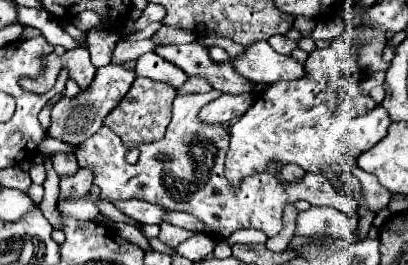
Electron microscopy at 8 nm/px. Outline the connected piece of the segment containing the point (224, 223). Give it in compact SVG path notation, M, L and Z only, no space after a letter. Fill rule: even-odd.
M217 90L205 94L177 94L173 100L173 118L165 136L153 144L141 146L137 166L125 162L125 146L107 126L75 148L77 162L81 168L93 172L95 184L101 188L101 198L107 198L109 202L137 198L169 210L189 212L207 224L207 234L219 240L241 228L255 228L267 236L279 234L283 230L285 206L295 204L297 200L307 200L313 206L333 206L349 216L357 214L357 202L351 196L337 192L325 176L305 172L297 182L281 182L277 178L279 164L271 164L261 174L247 176L241 180L239 188L233 188L233 184L225 180L229 132L221 124L199 122L199 110L219 94L221 92ZM159 154L167 154L169 160L159 160Z

